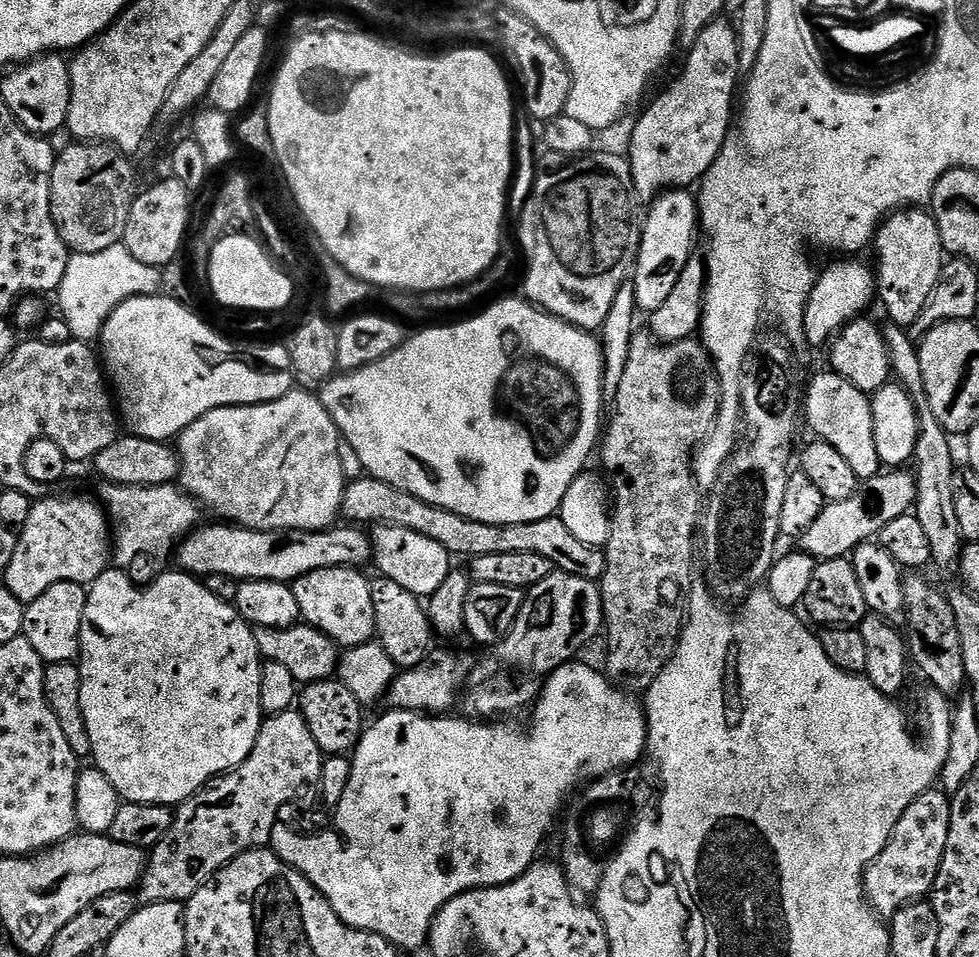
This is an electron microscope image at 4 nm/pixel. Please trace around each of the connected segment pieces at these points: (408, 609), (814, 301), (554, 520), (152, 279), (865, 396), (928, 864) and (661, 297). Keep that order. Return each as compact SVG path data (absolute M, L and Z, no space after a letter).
M382 575L372 580L372 597L376 619L375 639L386 650L386 654L390 654L397 669L413 668L421 664L434 648L432 623L428 620L428 609L421 597L410 594L410 590L398 586L398 582L390 582L390 578Z
M844 258L841 264L832 264L825 272L821 271L816 277L816 284L812 287L812 293L808 299L808 305L804 311L804 338L814 347L820 348L829 343L832 337L850 323L857 319L868 308L868 303L873 303L877 295L876 278L871 267L859 264L859 259Z
M363 479L356 480L353 484L351 481L344 489L343 515L349 516L352 519L349 521L357 525L402 526L406 530L414 530L414 534L426 534L426 538L434 538L438 546L442 546L456 558L459 556L471 558L482 554L542 554L542 558L550 558L553 569L571 576L599 581L604 575L606 566L604 548L595 548L574 538L574 534L566 530L566 522L562 522L559 515L538 522L487 524L467 520L466 517L454 514L450 510L439 508L430 502L422 502L422 498L414 498L381 480Z
M123 242L110 246L110 250L98 250L98 254L72 254L69 255L66 262L66 274L62 274L62 282L58 289L60 296L59 315L70 326L70 334L74 340L83 340L85 342L99 341L100 331L106 326L110 314L135 296L155 296L162 288L161 269L154 266L146 266L138 262L132 254L126 250Z
M825 370L812 381L802 396L802 416L808 419L808 428L817 441L824 441L842 454L847 465L854 470L860 482L873 480L881 475L882 465L878 458L878 446L874 443L874 410L871 395L851 382L842 374Z
M936 786L918 794L906 806L882 854L864 871L864 896L873 912L891 918L899 908L923 901L931 893L946 854L946 838L950 838L951 809L952 796Z
M665 190L651 201L649 208L652 209L648 216L646 212L642 220L640 249L630 277L637 309L644 314L650 314L665 304L682 270L686 270L686 262L694 254L692 243L696 240L696 232L698 236L698 200L691 191Z

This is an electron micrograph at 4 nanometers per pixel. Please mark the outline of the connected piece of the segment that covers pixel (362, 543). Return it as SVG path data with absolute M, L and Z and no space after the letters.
M218 522L216 526L201 526L188 533L178 549L179 567L183 571L203 578L214 574L226 574L241 582L269 580L292 584L314 570L327 568L359 569L373 559L369 533L360 526L340 528L333 526L322 532L263 532L253 528L233 526Z

